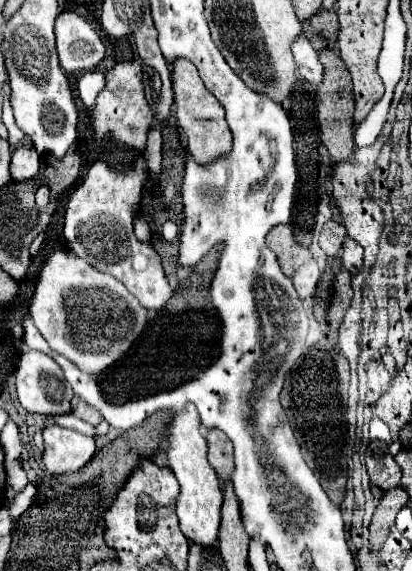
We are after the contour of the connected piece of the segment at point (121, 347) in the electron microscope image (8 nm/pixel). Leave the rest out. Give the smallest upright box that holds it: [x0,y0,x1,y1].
[29,251,149,375]

